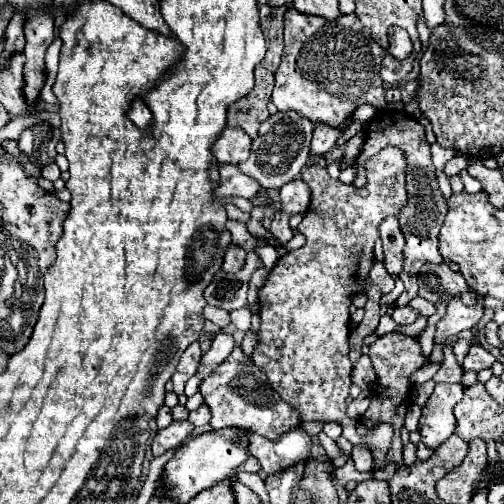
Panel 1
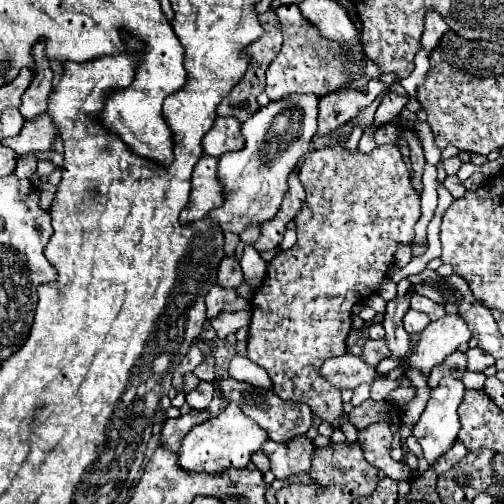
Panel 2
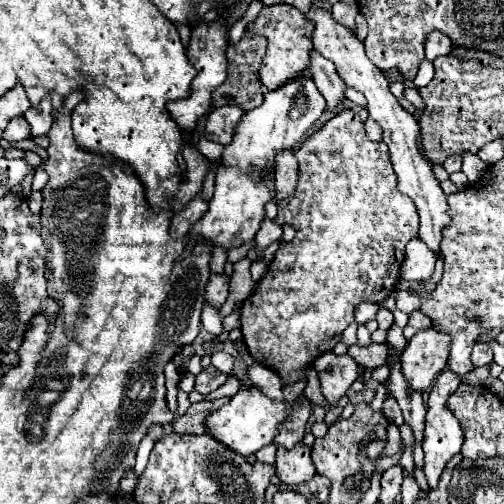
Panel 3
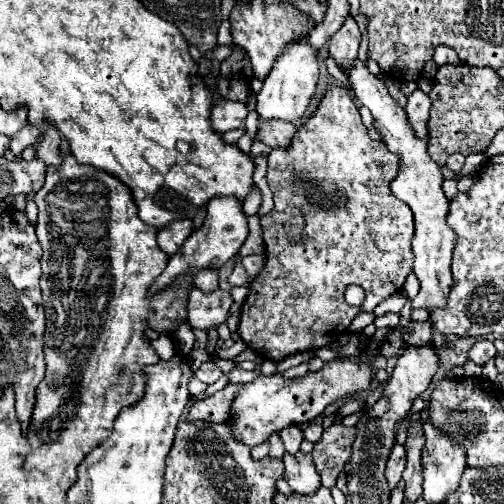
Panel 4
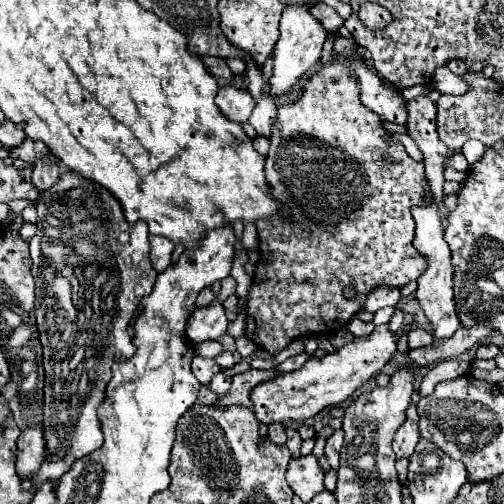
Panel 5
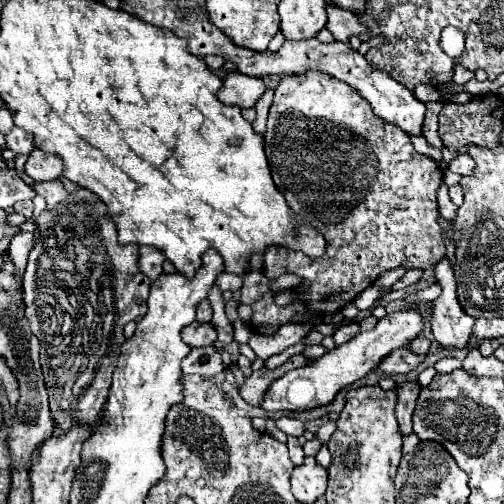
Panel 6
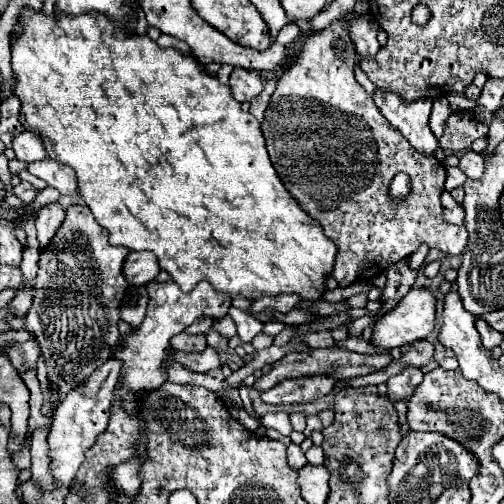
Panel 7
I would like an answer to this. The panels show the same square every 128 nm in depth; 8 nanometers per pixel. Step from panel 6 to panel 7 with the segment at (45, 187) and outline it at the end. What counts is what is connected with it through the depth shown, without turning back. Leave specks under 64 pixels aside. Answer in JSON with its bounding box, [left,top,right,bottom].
[36,202,64,250]

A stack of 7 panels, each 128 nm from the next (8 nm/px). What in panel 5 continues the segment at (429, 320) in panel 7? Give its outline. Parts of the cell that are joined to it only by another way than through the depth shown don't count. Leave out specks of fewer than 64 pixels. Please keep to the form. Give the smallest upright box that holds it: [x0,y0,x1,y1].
[252,326,396,424]

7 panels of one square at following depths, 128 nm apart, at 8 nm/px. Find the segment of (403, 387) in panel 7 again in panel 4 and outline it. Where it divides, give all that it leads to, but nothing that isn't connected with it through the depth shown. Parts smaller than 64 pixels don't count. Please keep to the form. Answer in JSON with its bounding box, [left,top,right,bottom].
[386,444,406,490]

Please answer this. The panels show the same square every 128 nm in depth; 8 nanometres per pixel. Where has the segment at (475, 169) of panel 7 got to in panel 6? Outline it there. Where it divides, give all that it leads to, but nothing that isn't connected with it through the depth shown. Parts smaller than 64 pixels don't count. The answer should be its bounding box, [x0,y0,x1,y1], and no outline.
[448,154,474,176]

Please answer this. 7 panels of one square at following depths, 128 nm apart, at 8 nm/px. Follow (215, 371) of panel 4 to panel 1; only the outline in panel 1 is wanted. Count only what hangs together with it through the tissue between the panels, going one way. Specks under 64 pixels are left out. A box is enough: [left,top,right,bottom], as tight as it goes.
[190,404,210,428]

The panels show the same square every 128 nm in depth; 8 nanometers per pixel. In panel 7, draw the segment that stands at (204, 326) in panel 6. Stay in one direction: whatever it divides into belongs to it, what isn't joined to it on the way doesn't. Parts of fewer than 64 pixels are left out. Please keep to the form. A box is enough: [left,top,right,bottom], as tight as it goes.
[172,332,206,352]

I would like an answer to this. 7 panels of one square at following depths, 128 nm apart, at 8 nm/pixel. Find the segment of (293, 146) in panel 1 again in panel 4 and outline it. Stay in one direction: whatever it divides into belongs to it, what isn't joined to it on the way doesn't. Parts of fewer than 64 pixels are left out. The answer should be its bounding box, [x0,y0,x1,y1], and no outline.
[150,40,318,292]

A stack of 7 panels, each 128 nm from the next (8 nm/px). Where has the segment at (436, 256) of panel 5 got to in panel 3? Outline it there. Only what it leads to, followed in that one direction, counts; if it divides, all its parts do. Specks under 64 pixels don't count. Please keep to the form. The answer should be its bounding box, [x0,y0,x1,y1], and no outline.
[308,6,450,296]

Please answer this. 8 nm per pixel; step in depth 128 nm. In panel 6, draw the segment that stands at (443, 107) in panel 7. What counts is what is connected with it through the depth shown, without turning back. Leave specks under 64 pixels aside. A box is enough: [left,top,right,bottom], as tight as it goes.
[422,102,442,148]

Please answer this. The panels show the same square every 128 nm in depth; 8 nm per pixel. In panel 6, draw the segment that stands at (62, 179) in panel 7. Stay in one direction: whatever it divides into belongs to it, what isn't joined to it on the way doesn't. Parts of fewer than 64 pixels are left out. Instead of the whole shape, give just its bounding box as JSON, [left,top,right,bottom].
[24,148,62,180]

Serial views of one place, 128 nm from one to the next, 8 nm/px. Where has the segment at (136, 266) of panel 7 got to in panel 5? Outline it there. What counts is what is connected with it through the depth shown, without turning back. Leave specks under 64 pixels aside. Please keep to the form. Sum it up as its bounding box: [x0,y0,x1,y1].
[150,236,174,272]

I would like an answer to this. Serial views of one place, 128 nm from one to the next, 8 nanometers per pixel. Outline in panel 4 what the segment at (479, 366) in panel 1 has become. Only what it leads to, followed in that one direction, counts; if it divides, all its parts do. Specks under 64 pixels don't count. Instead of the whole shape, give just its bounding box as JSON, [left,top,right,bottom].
[468,340,496,366]

